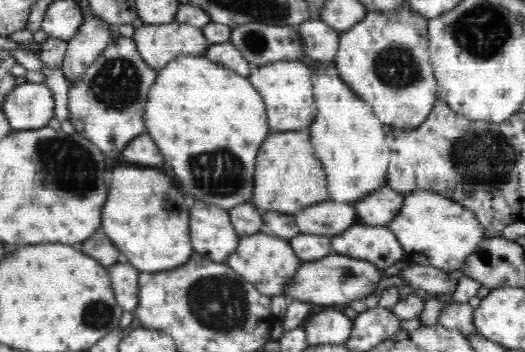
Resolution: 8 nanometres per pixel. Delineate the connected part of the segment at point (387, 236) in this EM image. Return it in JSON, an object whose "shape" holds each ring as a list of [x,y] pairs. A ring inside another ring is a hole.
{"shape":[[[357,221],[342,234],[331,237],[331,243],[332,253],[369,261],[381,269],[403,261],[402,245],[388,227]]]}

